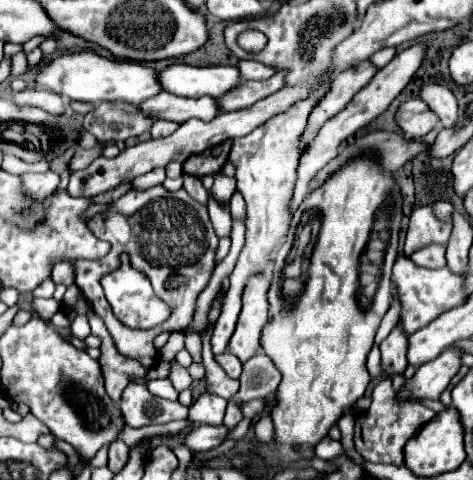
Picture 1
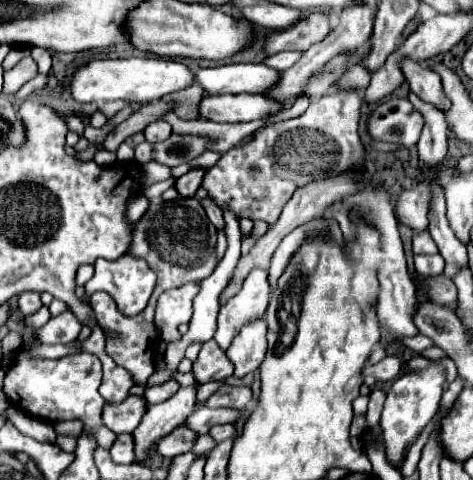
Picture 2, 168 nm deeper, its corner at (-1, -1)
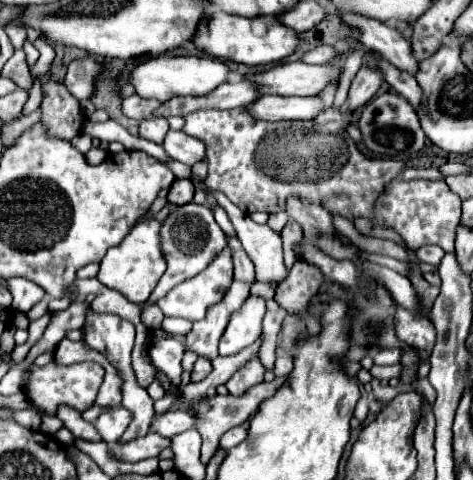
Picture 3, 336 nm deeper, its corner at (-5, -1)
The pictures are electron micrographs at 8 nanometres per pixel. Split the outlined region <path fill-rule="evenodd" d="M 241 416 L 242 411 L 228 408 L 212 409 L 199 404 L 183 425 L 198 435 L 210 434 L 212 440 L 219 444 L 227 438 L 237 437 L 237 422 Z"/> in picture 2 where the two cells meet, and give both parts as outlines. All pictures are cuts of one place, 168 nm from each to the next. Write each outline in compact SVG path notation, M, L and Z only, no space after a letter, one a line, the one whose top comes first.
M198 405L194 412L187 417L184 426L196 432L198 435L205 435L213 425L231 423L237 425L242 418L242 411L235 411L228 408L212 409L204 405Z
M231 423L213 425L210 428L208 434L212 436L212 440L219 444L223 442L223 440L227 440L227 438L236 438L237 437L237 425Z

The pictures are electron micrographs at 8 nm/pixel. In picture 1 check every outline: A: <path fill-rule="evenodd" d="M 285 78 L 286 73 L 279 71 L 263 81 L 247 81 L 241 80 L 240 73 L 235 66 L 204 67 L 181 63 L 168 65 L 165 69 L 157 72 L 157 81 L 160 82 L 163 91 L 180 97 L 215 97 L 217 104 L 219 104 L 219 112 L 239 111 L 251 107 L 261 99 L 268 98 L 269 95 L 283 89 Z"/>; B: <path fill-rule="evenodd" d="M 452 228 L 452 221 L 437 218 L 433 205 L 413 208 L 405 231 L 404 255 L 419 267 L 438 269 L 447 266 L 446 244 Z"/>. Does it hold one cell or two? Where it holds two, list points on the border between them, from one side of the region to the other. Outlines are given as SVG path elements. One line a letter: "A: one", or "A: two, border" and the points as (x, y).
A: two, border (241, 82), (228, 90), (216, 98)
B: two, border (445, 244), (432, 242), (417, 249), (410, 257)

